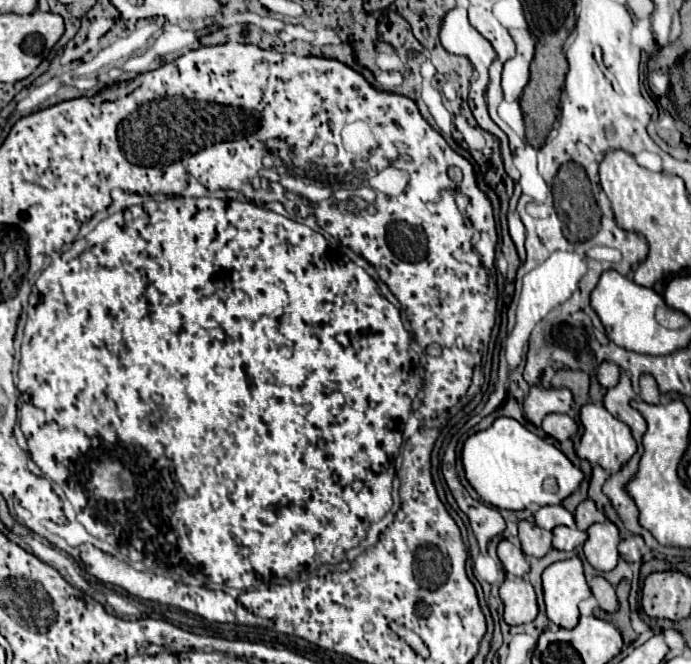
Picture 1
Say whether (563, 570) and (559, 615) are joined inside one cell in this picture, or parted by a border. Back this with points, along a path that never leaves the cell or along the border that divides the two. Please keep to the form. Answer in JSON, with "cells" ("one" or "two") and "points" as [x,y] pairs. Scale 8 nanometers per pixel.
{"cells":"one","points":[[567,593]]}

